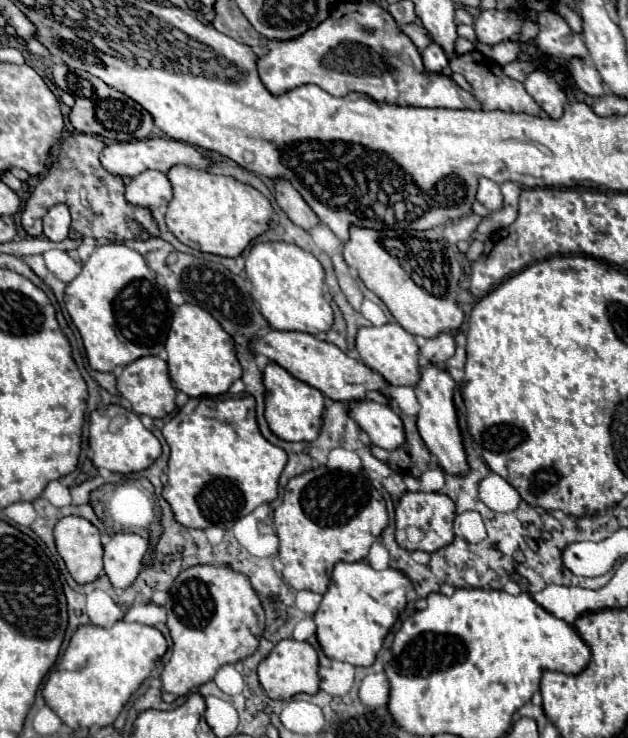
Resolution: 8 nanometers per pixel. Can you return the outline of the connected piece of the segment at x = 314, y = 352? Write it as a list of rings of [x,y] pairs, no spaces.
[[[270,330],[266,336],[256,338],[250,346],[254,354],[268,356],[272,362],[286,368],[298,380],[318,388],[322,394],[338,402],[360,402],[366,400],[368,392],[380,392],[388,386],[388,382],[376,370],[368,368],[364,362],[346,356],[338,346],[318,340],[306,332]]]

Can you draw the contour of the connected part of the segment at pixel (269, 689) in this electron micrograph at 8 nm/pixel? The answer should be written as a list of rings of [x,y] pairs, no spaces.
[[[280,640],[272,652],[260,662],[258,666],[260,684],[266,690],[268,698],[272,700],[288,700],[294,694],[316,694],[320,690],[320,678],[318,678],[318,652],[308,642],[298,640]]]

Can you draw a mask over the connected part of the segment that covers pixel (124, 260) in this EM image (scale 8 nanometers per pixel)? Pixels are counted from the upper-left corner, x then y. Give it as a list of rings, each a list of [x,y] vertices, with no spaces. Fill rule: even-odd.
[[[104,244],[92,252],[82,272],[66,286],[66,310],[82,334],[90,366],[112,372],[142,356],[162,352],[174,306],[142,254],[124,244]]]

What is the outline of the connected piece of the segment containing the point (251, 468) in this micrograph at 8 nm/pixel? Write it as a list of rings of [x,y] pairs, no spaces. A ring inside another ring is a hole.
[[[204,396],[198,400],[196,408],[186,412],[184,406],[178,414],[164,424],[162,436],[170,446],[168,460],[168,482],[164,484],[162,496],[170,502],[174,518],[186,528],[208,528],[220,526],[230,530],[236,520],[250,514],[256,506],[272,502],[278,496],[278,478],[286,466],[286,452],[270,444],[258,428],[256,422],[256,402],[252,396],[228,398],[228,396]]]

